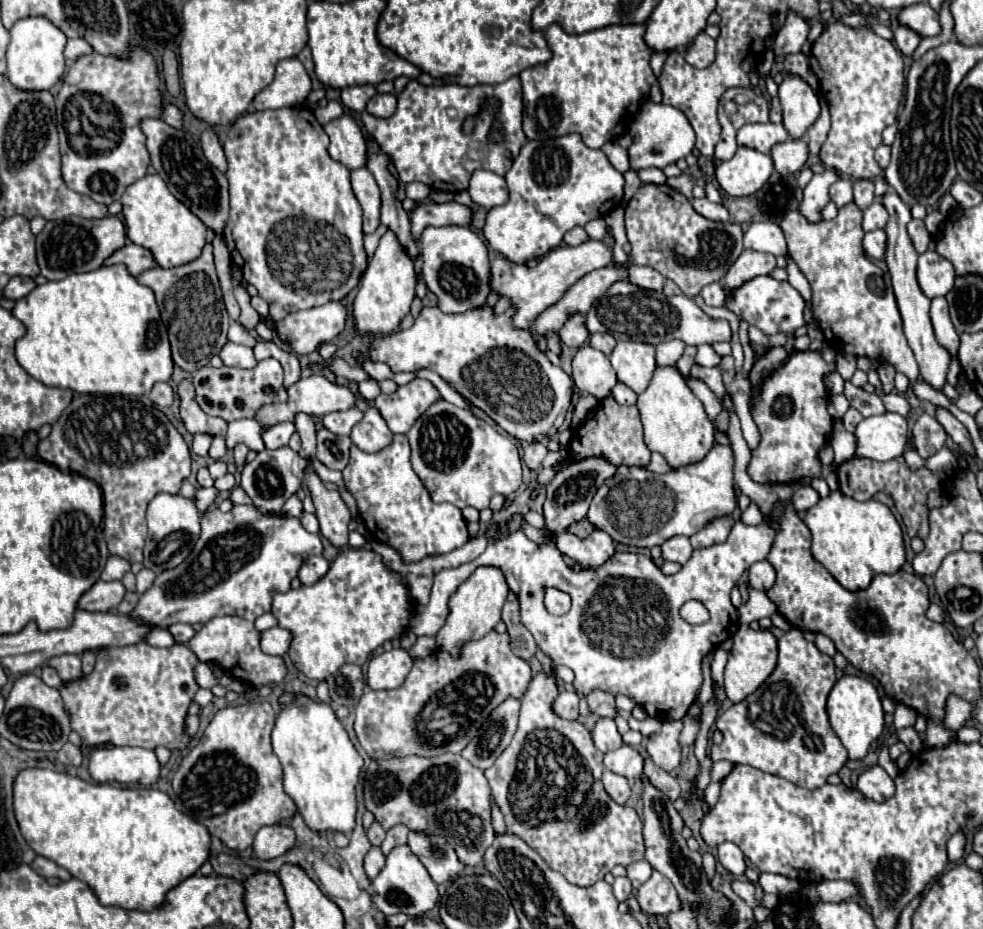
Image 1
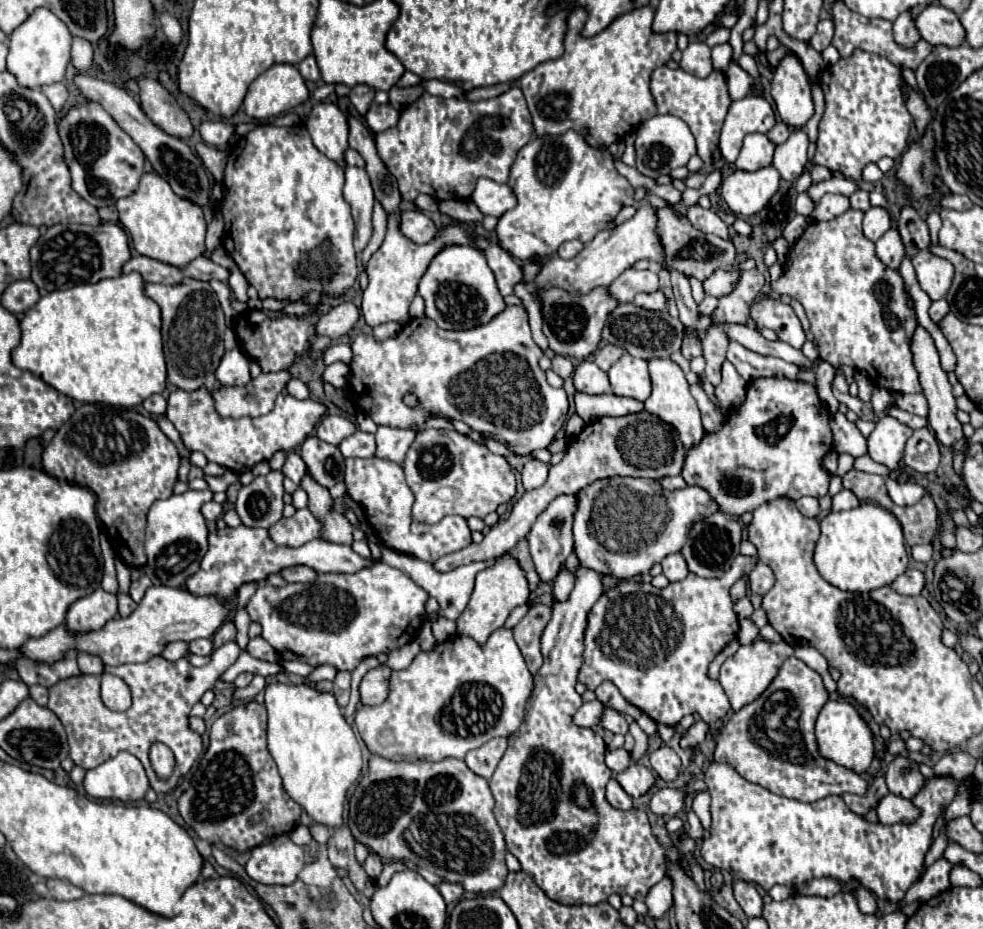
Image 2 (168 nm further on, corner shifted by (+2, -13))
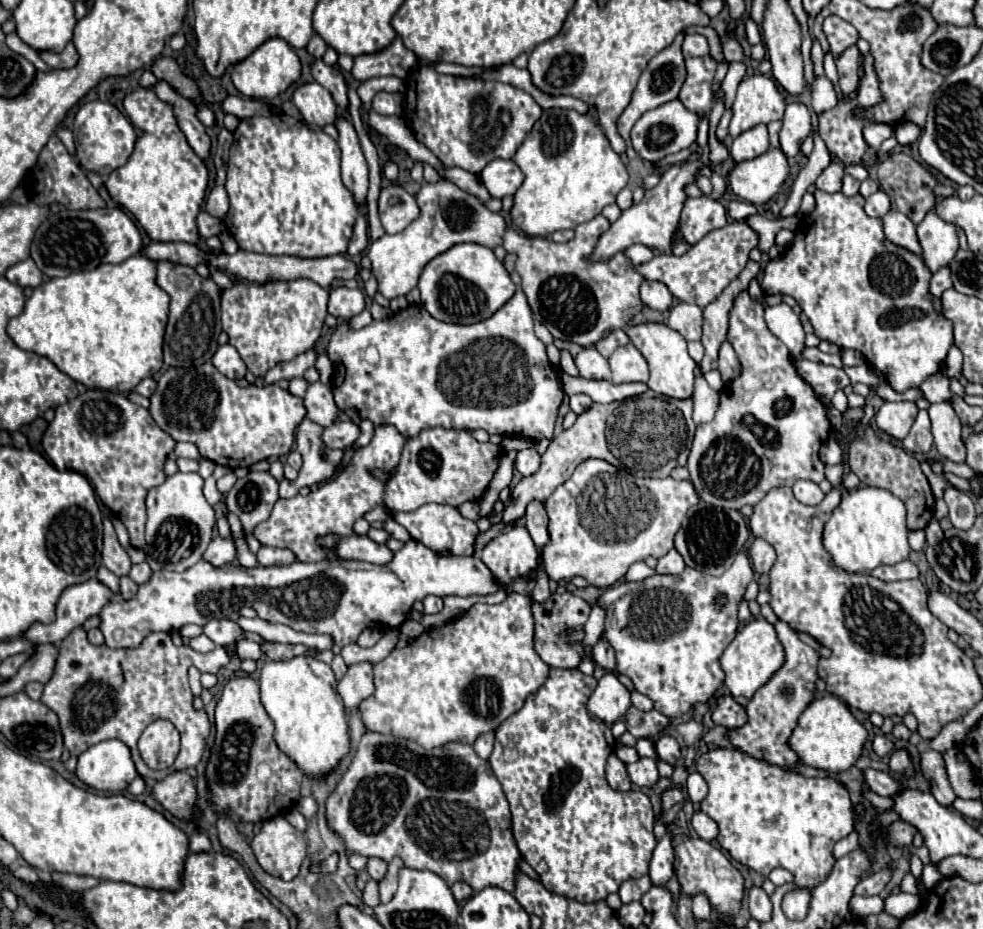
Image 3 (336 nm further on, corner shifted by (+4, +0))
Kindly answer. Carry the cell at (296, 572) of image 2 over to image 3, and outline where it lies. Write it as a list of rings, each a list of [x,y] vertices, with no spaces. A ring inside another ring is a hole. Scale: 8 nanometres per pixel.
[[[262,546],[256,554],[260,566],[288,566],[296,560],[296,556],[286,550],[286,548],[272,548],[272,546]]]

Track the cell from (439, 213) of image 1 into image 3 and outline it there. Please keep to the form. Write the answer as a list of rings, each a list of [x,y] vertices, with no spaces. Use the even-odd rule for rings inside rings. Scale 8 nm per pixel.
[[[390,184],[380,190],[378,196],[378,214],[384,230],[388,234],[402,232],[412,220],[418,218],[418,204],[414,196],[408,194],[402,186]]]

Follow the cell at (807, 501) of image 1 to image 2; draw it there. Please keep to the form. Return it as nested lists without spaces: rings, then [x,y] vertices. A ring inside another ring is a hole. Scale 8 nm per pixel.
[[[802,497],[796,501],[796,507],[804,517],[818,517],[820,515],[820,505],[818,505],[816,497]]]

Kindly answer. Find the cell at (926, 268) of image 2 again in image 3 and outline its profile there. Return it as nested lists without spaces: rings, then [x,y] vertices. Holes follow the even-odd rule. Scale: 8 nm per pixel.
[[[930,210],[918,224],[918,240],[924,250],[926,266],[936,272],[948,266],[954,258],[958,250],[958,228],[950,222],[942,222],[942,218]]]

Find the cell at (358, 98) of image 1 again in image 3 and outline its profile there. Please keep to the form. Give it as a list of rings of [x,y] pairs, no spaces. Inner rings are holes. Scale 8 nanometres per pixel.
[[[394,38],[390,46],[386,46],[380,52],[374,54],[362,54],[354,58],[352,76],[358,82],[364,82],[368,78],[376,76],[398,76],[407,79],[413,69],[418,65],[418,58],[412,50],[408,50],[402,44],[402,38]]]

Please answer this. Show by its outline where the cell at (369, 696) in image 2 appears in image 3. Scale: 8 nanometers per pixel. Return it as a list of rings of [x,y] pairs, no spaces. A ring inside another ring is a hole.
[[[362,662],[348,666],[348,672],[342,680],[338,680],[338,694],[344,700],[344,708],[354,710],[360,706],[362,700],[374,694],[374,682],[372,682],[372,664]]]

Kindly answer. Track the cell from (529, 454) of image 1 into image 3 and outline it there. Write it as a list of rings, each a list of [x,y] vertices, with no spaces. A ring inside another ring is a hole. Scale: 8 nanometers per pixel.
[[[526,448],[520,450],[516,460],[514,460],[514,468],[522,474],[522,476],[530,476],[540,468],[540,454],[534,448]]]

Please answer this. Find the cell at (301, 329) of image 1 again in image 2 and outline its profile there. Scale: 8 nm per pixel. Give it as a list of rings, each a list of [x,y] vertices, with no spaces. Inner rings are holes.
[[[340,303],[340,305],[332,307],[326,315],[320,317],[320,321],[316,325],[316,335],[320,335],[320,337],[326,335],[332,341],[338,341],[354,327],[358,317],[360,317],[360,313],[354,303]]]

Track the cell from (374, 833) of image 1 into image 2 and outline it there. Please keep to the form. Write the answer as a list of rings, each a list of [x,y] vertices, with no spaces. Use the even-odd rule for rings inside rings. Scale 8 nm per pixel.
[[[370,853],[370,855],[366,857],[366,861],[364,861],[364,871],[368,873],[368,877],[370,877],[370,879],[376,879],[376,877],[380,875],[380,871],[382,871],[382,863],[380,863],[380,857]]]

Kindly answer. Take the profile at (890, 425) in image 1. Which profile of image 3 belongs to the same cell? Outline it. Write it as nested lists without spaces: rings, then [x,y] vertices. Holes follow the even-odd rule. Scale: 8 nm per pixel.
[[[908,400],[884,402],[876,412],[876,424],[886,434],[902,440],[912,428],[916,414],[918,414],[916,402],[908,402]]]

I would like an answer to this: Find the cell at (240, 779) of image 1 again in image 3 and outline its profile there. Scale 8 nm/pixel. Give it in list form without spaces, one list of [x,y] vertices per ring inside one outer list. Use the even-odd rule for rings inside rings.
[[[234,676],[226,682],[222,696],[216,704],[216,740],[212,746],[210,762],[206,766],[206,778],[208,778],[208,788],[212,794],[212,802],[216,810],[232,810],[234,814],[240,816],[244,822],[262,822],[264,818],[272,818],[274,814],[284,814],[288,812],[298,794],[300,794],[300,782],[304,774],[300,768],[284,754],[274,742],[274,722],[270,722],[270,716],[266,714],[262,702],[260,702],[260,690],[258,682],[252,676]],[[260,764],[266,764],[270,768],[268,780],[260,780],[258,768]]]

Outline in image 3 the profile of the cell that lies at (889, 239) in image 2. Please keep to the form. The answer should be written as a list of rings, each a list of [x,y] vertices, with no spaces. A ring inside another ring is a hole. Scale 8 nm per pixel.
[[[890,210],[882,220],[884,220],[884,234],[890,242],[922,256],[922,248],[920,248],[918,236],[916,236],[916,226],[906,214],[902,214],[898,210]]]

